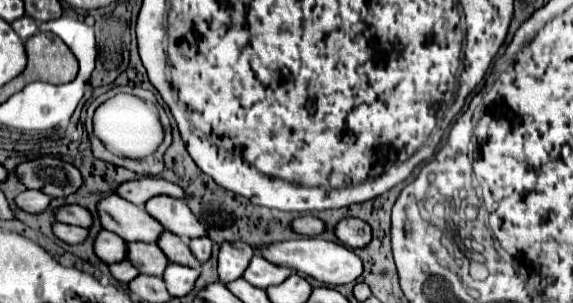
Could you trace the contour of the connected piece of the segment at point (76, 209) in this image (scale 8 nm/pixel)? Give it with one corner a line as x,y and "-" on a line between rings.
65,204
65,206
61,206
61,208
55,212
55,216
57,216
59,222
73,224
73,226
91,228
91,224
93,224
93,214
91,214
87,208
77,206
77,204

